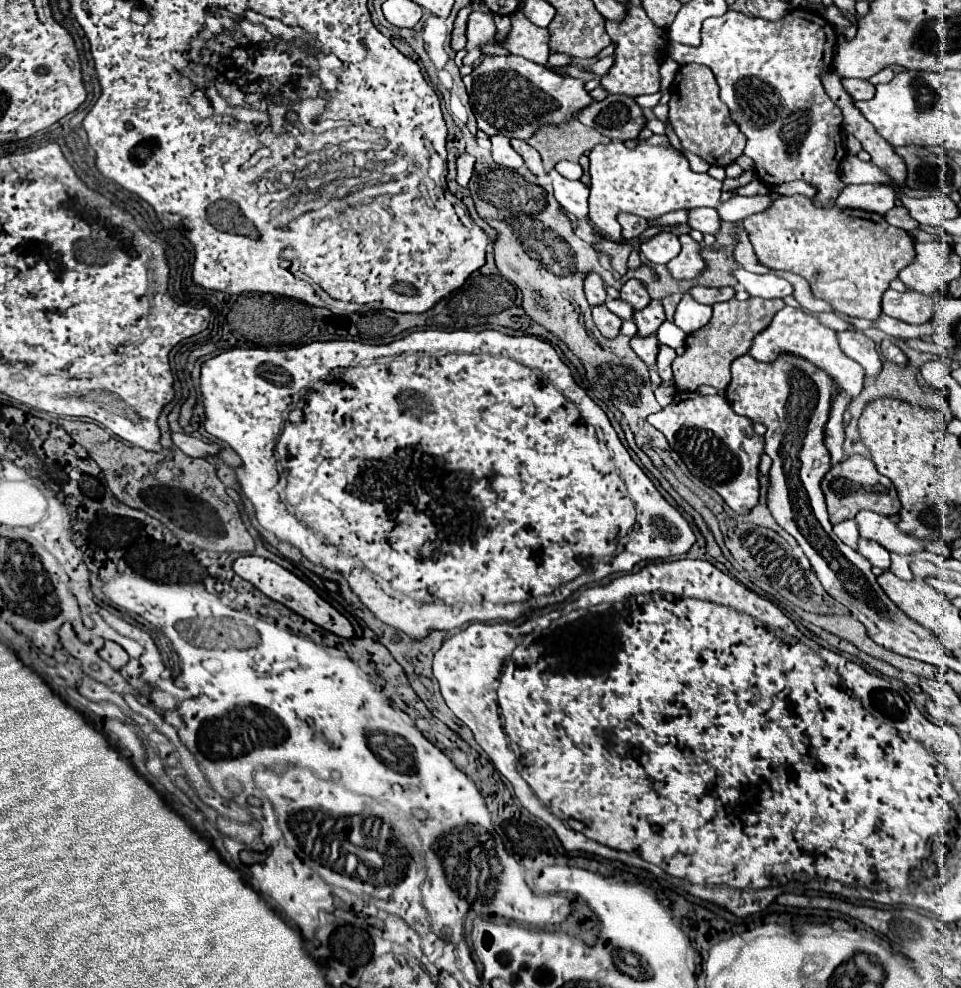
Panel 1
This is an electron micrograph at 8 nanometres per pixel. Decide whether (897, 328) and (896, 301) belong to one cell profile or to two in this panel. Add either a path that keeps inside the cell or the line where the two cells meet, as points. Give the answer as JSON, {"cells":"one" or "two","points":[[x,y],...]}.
{"cells":"two","points":[[882,313],[885,313],[887,316],[899,319],[901,320],[901,322],[906,322],[912,325],[921,325],[924,323],[928,323]]}

